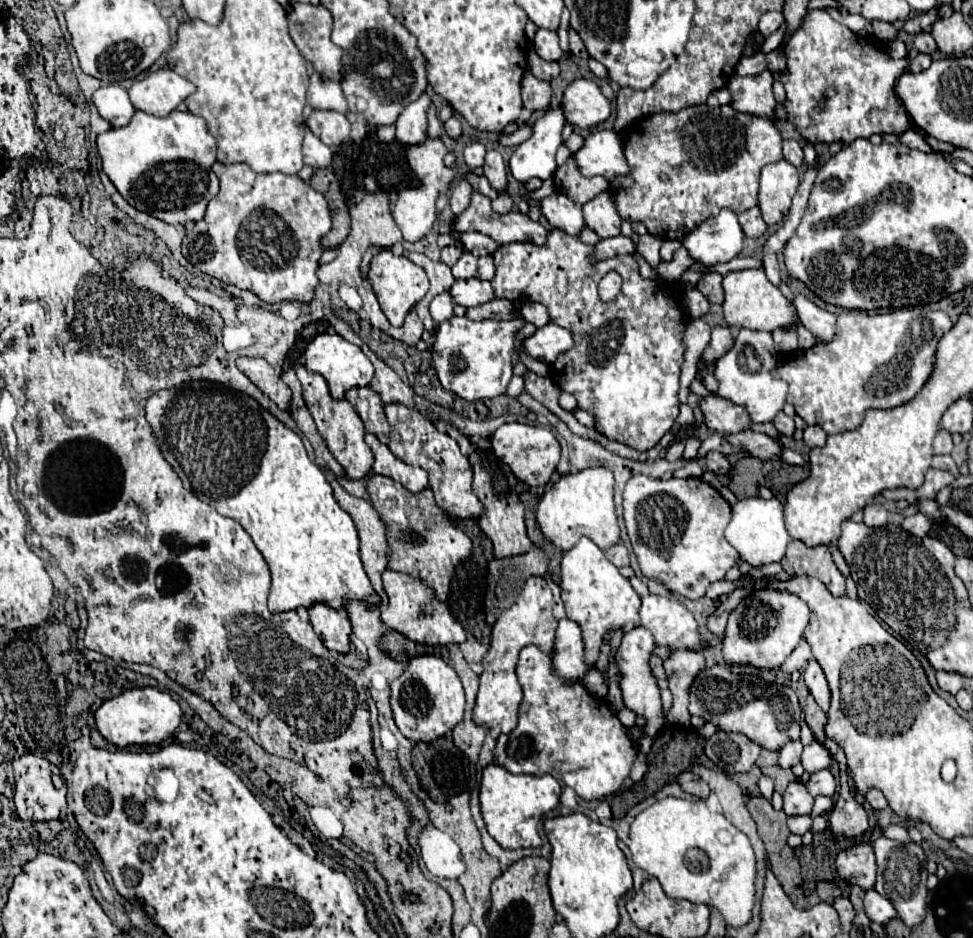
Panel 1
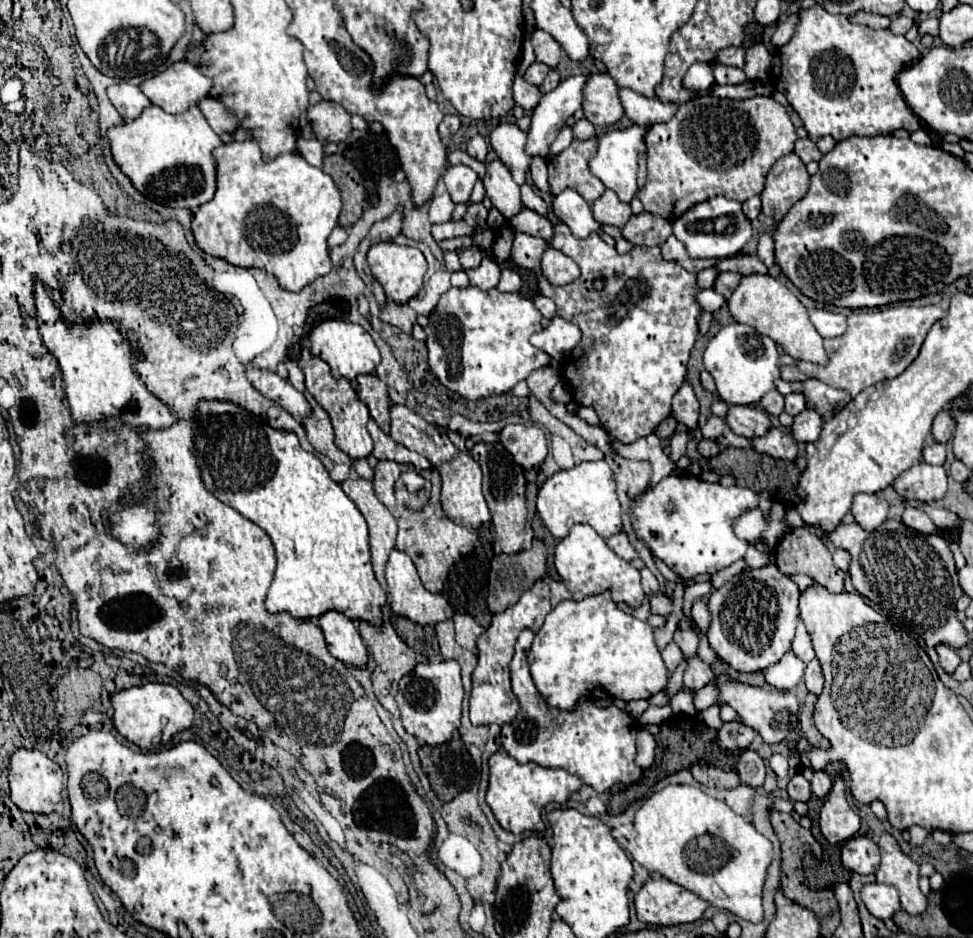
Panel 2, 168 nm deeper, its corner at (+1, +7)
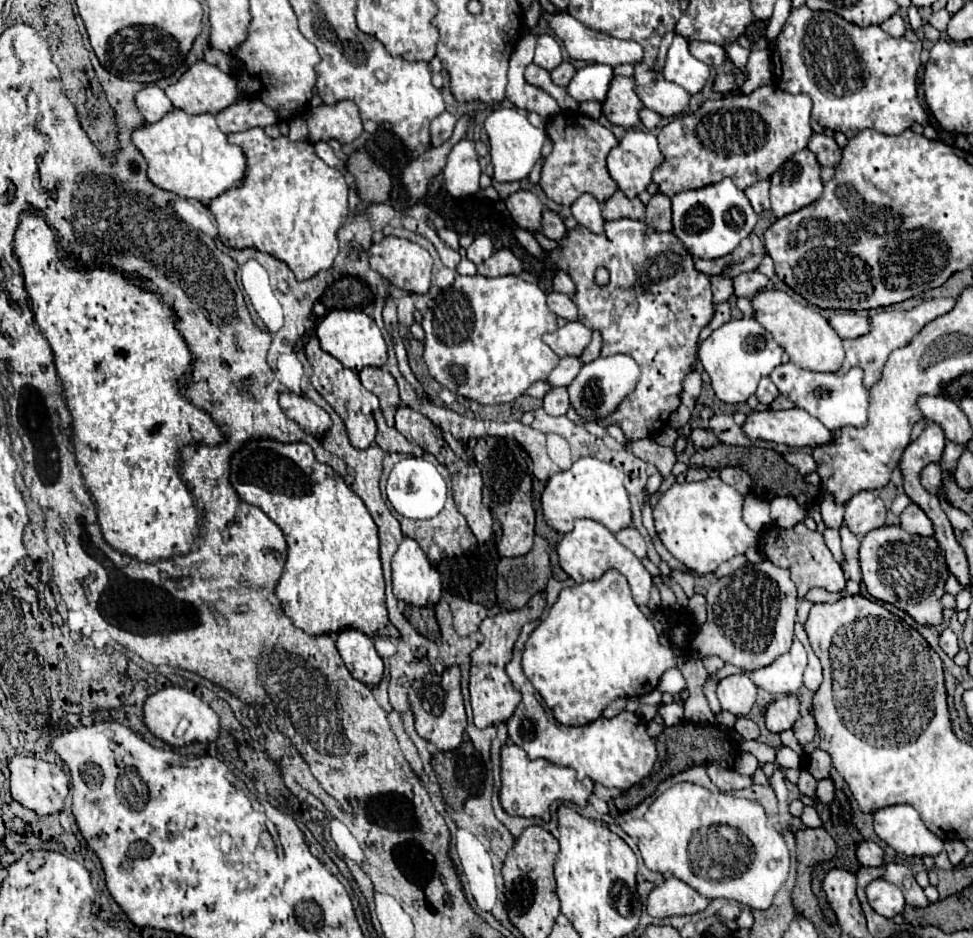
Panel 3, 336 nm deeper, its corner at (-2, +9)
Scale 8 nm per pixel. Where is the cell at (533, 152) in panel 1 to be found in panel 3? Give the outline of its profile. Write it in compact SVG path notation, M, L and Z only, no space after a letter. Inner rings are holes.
M591 63L575 73L567 85L567 93L575 101L603 101L613 77L613 67Z

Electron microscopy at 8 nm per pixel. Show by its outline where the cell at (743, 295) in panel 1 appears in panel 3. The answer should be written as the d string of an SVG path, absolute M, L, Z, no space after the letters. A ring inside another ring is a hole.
M761 289L751 297L755 319L775 337L775 341L785 349L791 361L803 369L811 371L837 371L845 359L845 351L837 333L829 327L827 319L817 311L797 303L791 295L779 289Z

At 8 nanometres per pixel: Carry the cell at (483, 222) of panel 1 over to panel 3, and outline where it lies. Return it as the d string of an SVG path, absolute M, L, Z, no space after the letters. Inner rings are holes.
M545 209L545 211L543 211L543 225L541 225L539 233L543 233L543 235L549 237L549 239L559 241L559 239L565 235L565 231L567 231L567 229L565 229L561 217L559 217L557 213L553 213L551 209Z

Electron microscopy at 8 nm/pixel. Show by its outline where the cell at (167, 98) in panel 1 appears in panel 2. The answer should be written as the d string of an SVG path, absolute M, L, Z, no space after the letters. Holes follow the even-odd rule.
M178 61L164 73L144 81L140 89L166 113L184 113L210 95L212 79L188 61Z

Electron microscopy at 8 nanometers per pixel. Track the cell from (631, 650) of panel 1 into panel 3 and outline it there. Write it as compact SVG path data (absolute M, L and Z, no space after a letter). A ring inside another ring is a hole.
M613 569L597 581L585 581L563 589L549 609L549 615L529 635L523 651L523 671L527 679L553 711L555 719L573 727L599 719L603 709L617 697L641 697L651 693L657 689L661 675L671 667L675 667L671 649L659 643L653 623L635 605L627 579Z

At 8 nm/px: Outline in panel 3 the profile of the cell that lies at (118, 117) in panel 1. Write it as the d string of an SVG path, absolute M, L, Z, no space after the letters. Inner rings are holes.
M149 83L143 89L139 89L135 93L135 107L139 109L139 113L143 115L143 119L147 123L155 123L159 121L167 111L173 109L173 103L169 101L169 97L163 93L163 89L159 89L157 85Z

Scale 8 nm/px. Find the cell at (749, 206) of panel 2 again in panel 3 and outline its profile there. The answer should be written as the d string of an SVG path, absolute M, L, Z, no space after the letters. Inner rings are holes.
M759 181L751 187L747 187L745 195L751 201L755 213L761 213L761 211L769 209L769 181Z

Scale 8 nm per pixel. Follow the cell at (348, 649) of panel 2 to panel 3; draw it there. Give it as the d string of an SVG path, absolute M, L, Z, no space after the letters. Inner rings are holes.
M341 629L337 633L337 651L355 679L373 687L383 675L383 661L373 647L373 639L357 629Z

